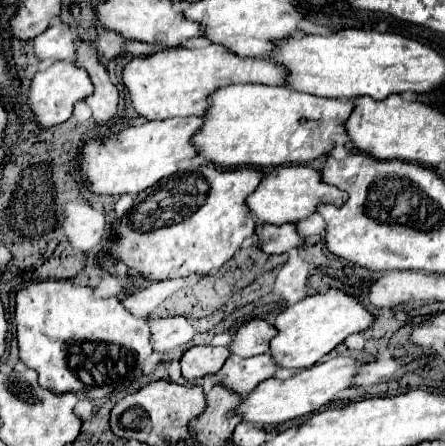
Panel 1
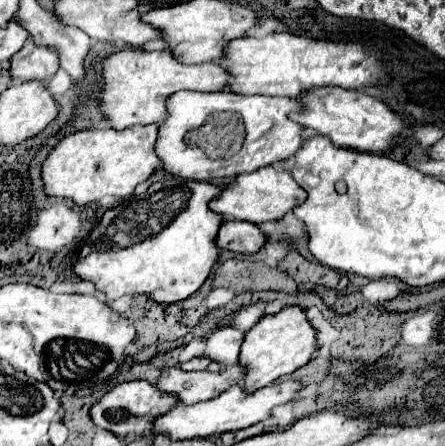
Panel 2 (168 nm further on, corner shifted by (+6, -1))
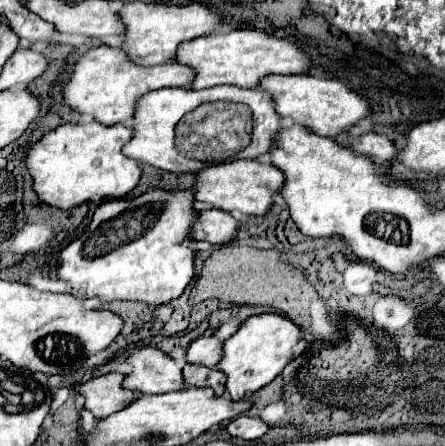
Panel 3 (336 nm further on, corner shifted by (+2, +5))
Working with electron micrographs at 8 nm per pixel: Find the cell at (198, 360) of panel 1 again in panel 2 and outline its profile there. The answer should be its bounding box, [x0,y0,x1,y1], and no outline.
[180,357,222,371]

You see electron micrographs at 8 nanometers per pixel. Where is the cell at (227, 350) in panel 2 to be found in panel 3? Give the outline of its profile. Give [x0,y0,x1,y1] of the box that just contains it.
[186,335,224,369]

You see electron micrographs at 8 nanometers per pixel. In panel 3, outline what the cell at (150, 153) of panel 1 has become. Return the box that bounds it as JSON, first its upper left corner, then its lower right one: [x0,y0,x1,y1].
[26,121,142,209]

